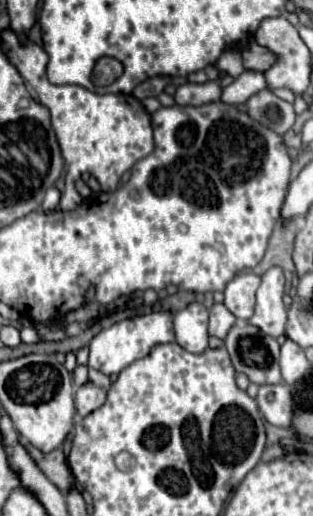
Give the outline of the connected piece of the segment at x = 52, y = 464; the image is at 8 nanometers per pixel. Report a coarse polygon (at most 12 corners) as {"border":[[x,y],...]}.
{"border":[[29,442],[25,448],[39,470],[61,492],[71,486],[63,448],[43,454]]}

